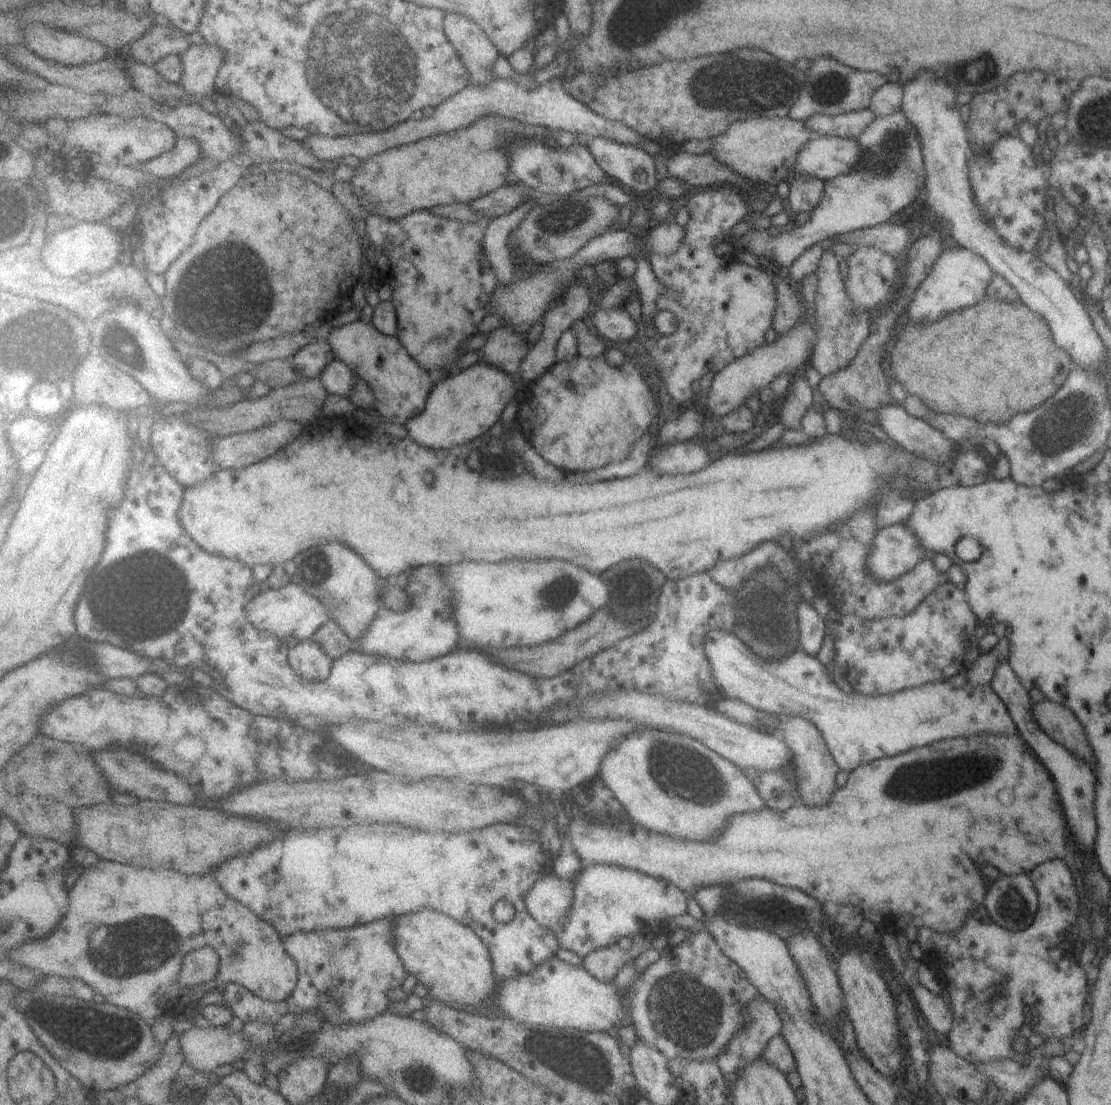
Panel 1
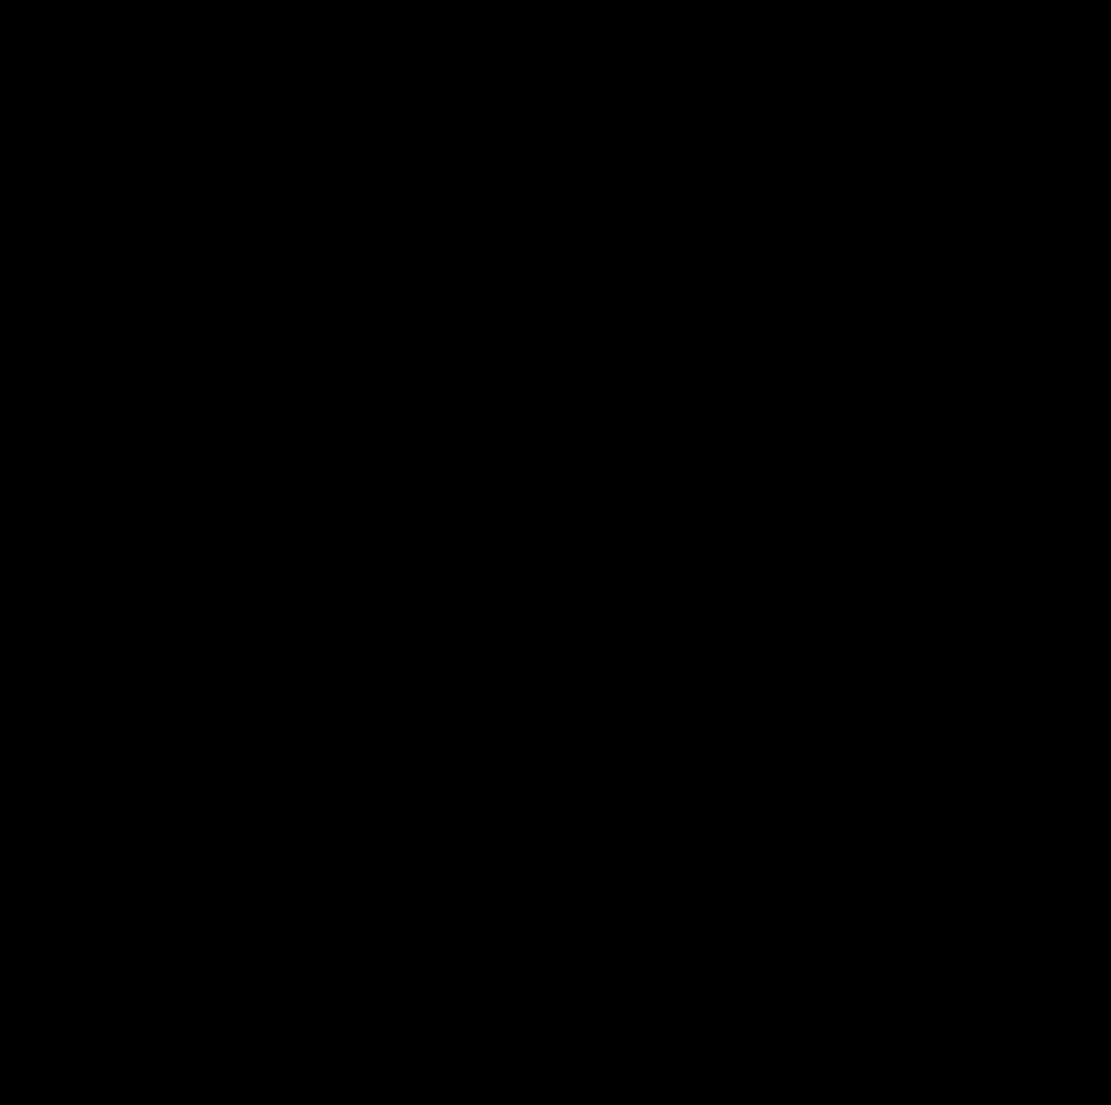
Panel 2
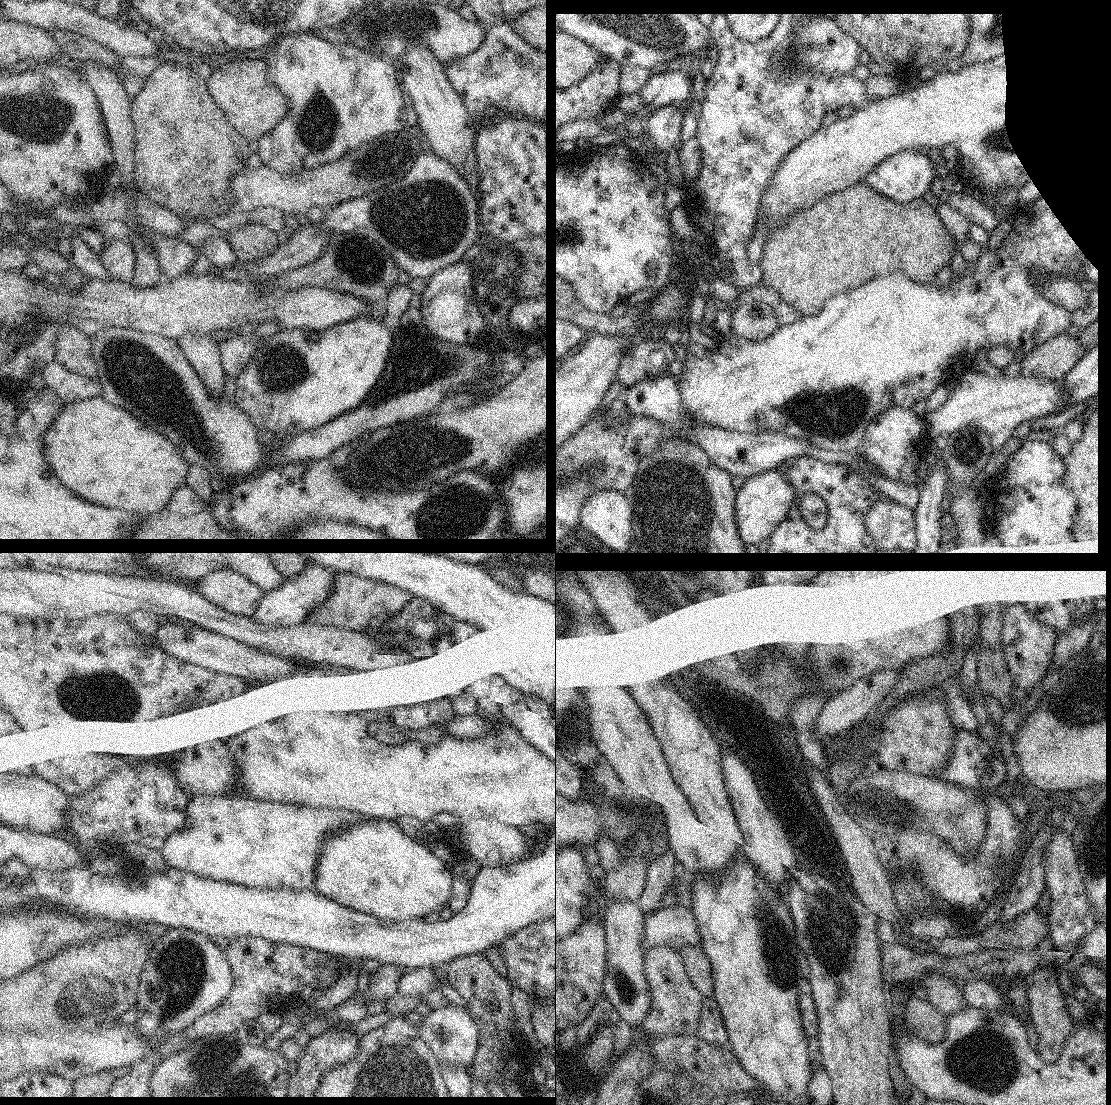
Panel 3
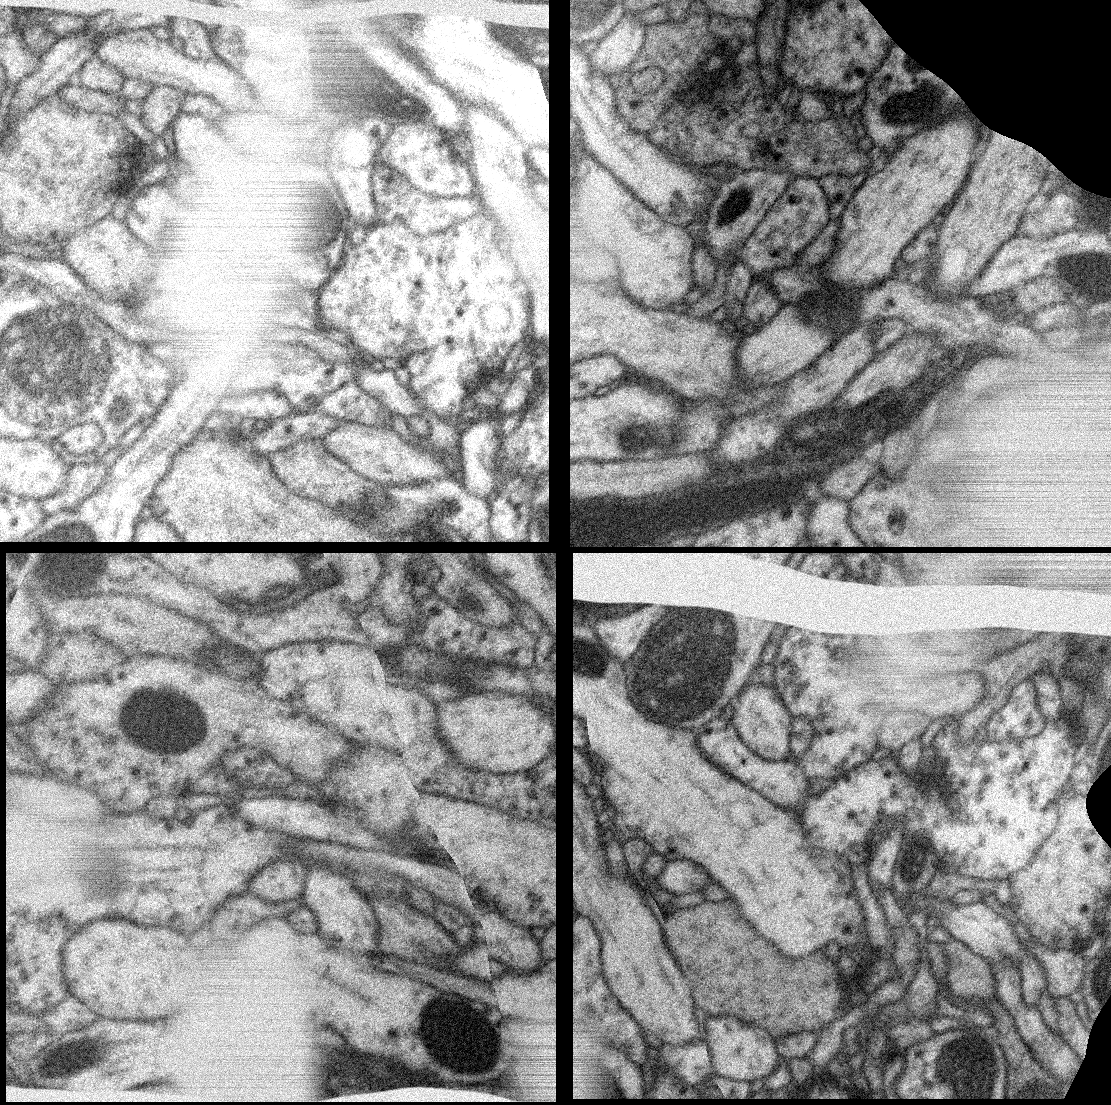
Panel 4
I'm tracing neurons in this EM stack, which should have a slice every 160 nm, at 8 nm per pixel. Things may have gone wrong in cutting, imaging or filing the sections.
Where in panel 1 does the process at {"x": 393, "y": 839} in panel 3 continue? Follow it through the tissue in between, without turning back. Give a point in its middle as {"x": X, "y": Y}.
{"x": 454, "y": 964}

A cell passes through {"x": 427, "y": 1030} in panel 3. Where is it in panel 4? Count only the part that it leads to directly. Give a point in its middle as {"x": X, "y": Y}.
{"x": 616, "y": 54}

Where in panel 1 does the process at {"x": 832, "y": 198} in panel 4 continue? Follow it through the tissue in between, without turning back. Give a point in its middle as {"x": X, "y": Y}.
{"x": 703, "y": 1083}

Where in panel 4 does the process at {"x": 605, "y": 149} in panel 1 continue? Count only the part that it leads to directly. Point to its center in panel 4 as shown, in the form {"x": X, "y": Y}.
{"x": 270, "y": 406}

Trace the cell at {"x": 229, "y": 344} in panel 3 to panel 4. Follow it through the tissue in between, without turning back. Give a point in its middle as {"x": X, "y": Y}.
{"x": 198, "y": 45}

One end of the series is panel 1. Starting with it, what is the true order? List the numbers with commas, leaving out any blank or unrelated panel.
1, 4, 3

